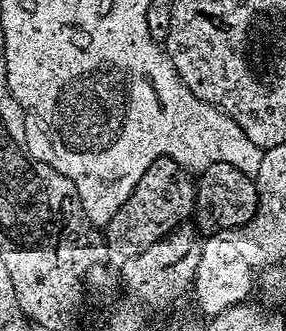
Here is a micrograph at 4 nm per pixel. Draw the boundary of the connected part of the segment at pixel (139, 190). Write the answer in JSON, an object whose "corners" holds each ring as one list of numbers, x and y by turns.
{"corners":[[161,157,145,169,141,181,133,185,133,193,113,213,113,217,105,228,107,250,112,256,119,255,120,260,137,257,137,253,145,253,149,245,157,245,170,231,184,226,192,218,195,210,196,180,186,167,177,165,169,157]]}

